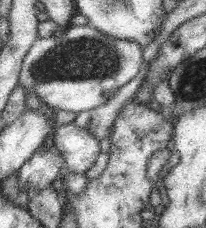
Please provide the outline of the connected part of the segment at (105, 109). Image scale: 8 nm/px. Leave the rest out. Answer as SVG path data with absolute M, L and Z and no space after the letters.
M144 62L141 63L141 66L142 68L139 69L139 74L135 78L131 78L127 84L116 88L103 104L76 113L72 123L91 131L99 140L109 137L118 110L121 110L121 107L134 96L137 89L143 84L147 71Z

